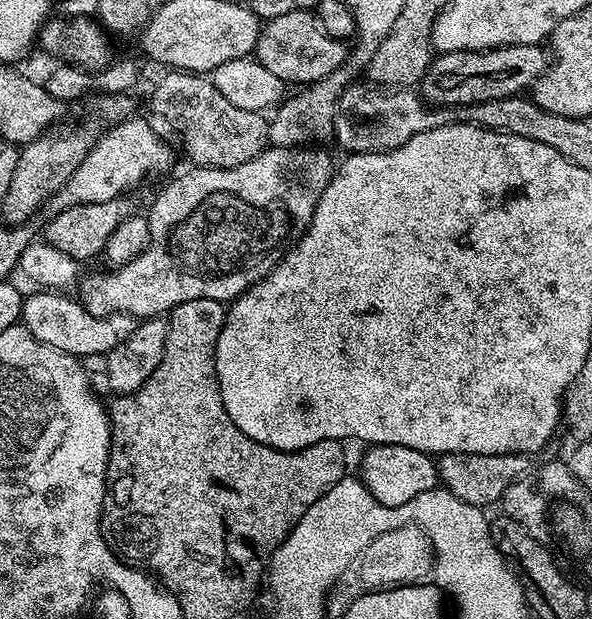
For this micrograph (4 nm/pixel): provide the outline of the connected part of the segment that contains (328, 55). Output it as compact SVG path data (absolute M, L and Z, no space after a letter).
M294 10L290 14L282 14L279 18L267 21L261 27L254 58L259 64L266 66L266 70L270 70L277 78L282 78L285 85L307 86L334 74L334 70L338 70L348 59L349 51L349 45L345 41L330 38L330 34L326 34L326 30L323 28L322 22L316 17L315 11Z

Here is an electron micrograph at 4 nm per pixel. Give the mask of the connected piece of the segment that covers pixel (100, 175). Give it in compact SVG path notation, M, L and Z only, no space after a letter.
M129 118L113 124L97 139L86 154L82 166L52 197L50 208L58 213L75 204L105 204L125 195L127 188L143 182L155 172L164 172L172 164L172 148L165 137L158 135L147 119Z

